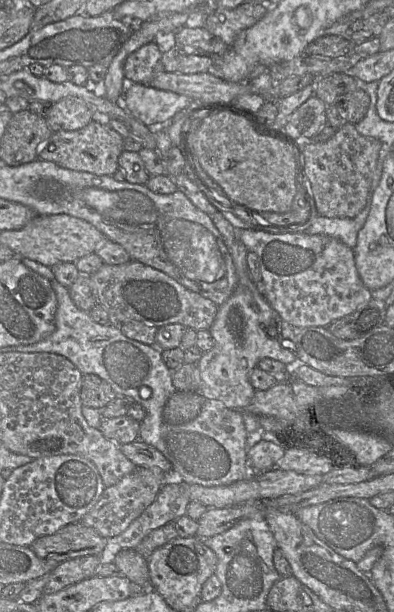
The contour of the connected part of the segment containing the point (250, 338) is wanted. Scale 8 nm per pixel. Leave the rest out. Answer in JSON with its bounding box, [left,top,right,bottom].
[196,238,302,410]

